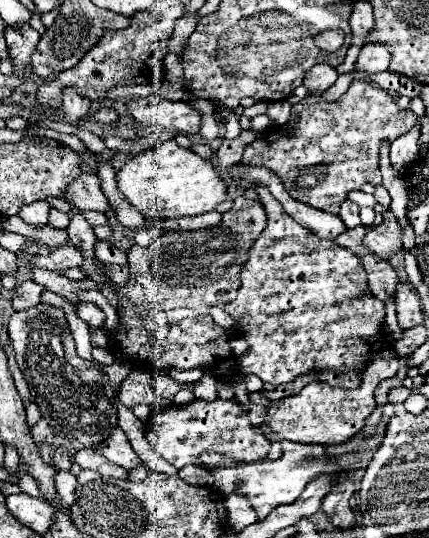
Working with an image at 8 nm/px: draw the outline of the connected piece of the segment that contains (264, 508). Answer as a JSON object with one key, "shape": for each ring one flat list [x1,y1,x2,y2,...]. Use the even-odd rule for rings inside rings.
{"shape":[[284,441,284,455,278,461,238,463,230,467,210,469,210,473,214,475,214,487,224,495,230,495,230,493,246,495,252,501,252,507,260,521,278,505,294,503,304,491,304,487,310,481,314,481,318,475,330,475,332,481,336,481,340,473,344,471,346,469,340,467,340,463,326,451,324,445,314,445,314,443,306,445,306,443,292,443,292,441],[236,481,242,481,244,485,236,487]]}

